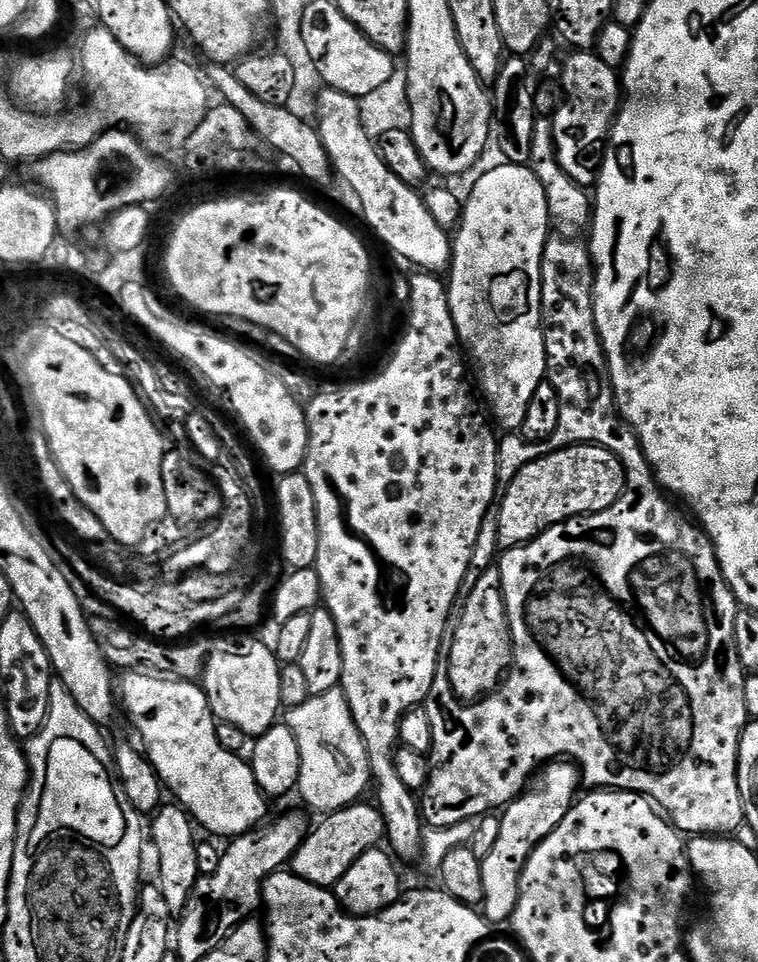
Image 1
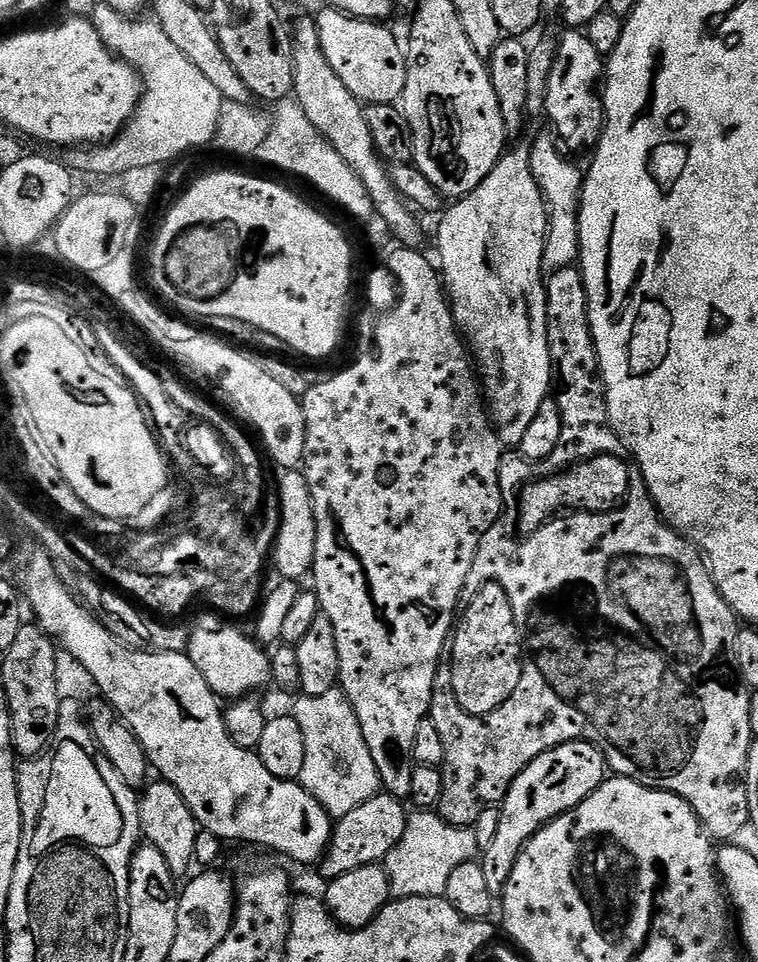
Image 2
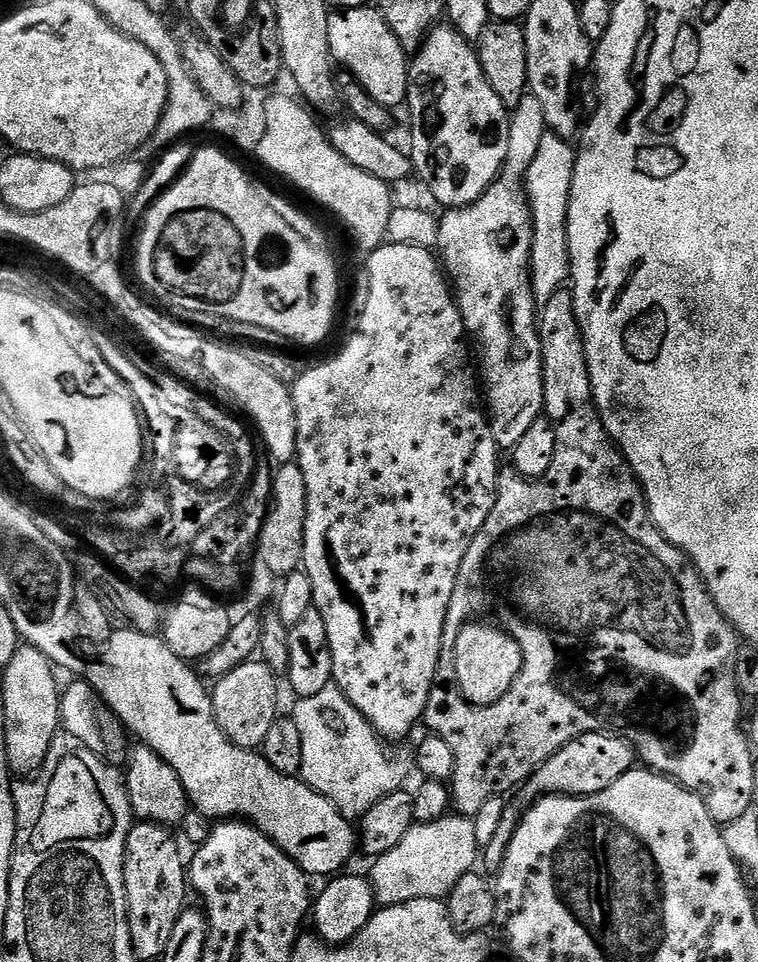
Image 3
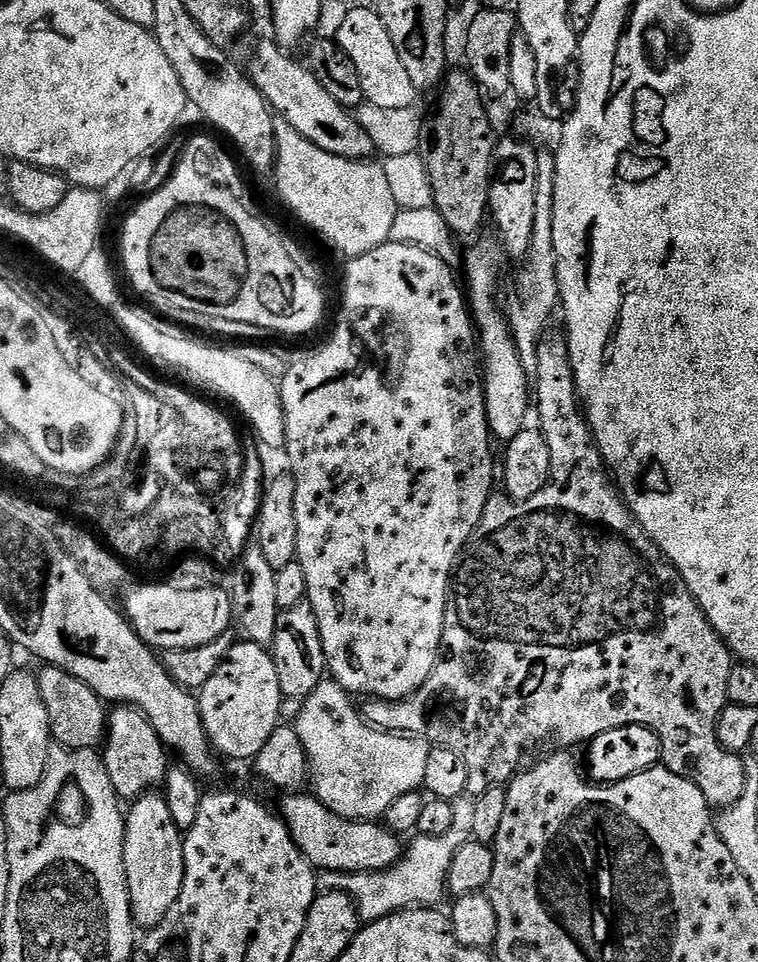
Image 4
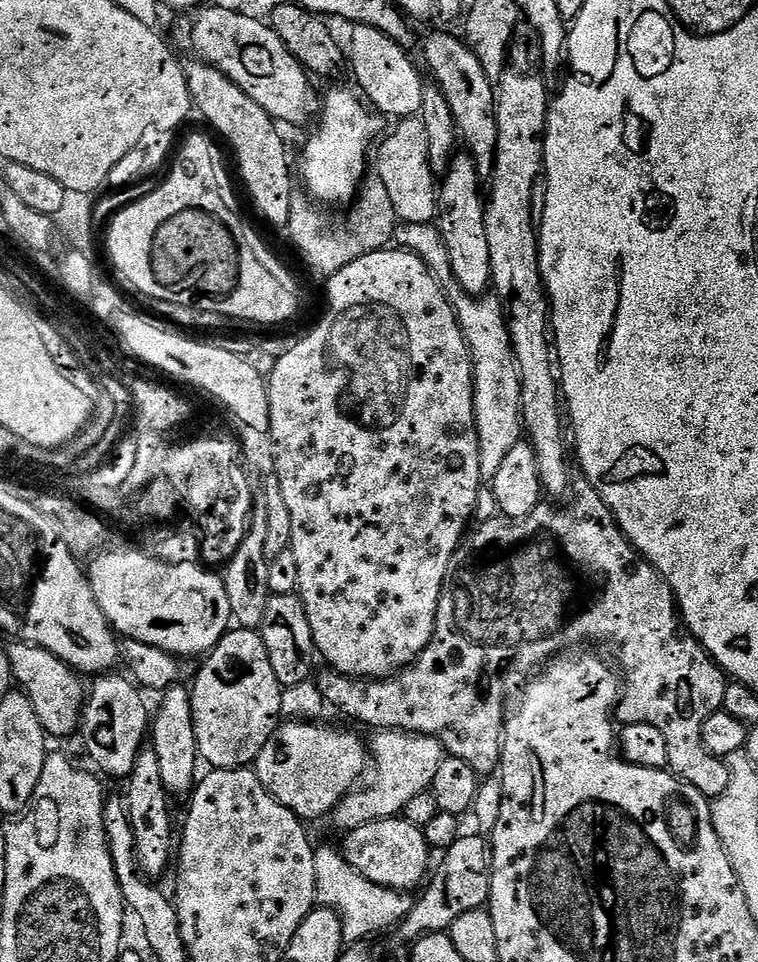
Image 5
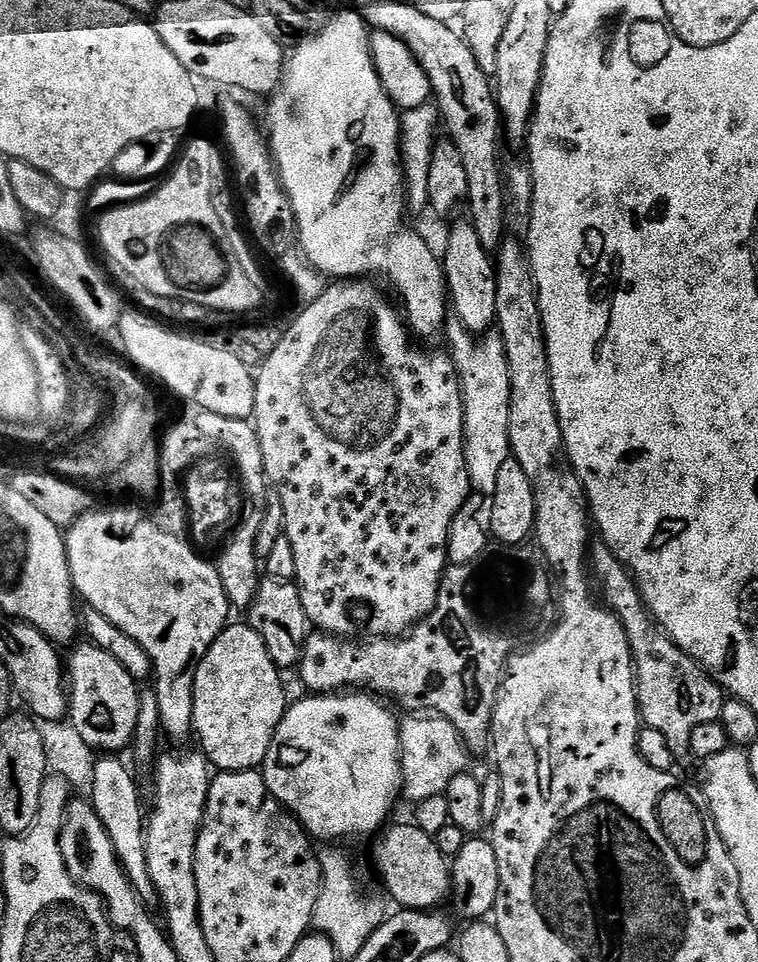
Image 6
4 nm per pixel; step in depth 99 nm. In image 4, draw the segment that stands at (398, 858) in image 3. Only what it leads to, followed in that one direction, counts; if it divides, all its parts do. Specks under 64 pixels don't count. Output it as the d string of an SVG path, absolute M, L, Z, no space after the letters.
M453 830L441 836L415 837L412 845L407 845L406 851L401 855L398 863L383 872L326 872L321 871L318 876L318 884L321 889L333 892L344 892L356 904L356 909L361 921L371 922L381 920L384 916L393 916L395 912L402 912L405 908L417 906L436 906L439 900L448 892L448 875L450 866L454 862L454 854L466 843L465 837L459 836L459 831Z

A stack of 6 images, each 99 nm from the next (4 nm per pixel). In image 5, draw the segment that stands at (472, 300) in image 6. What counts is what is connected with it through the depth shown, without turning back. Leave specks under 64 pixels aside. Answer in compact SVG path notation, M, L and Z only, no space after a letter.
M457 154L453 156L452 161L448 163L448 170L444 173L442 179L439 181L439 213L438 213L438 227L442 238L446 242L446 250L450 254L450 264L454 266L454 276L458 278L458 282L462 286L462 290L466 290L471 296L482 296L489 291L492 283L492 271L490 270L490 246L486 242L486 222L484 221L484 209L486 207L485 197L482 195L482 188L480 192L480 185L482 185L482 179L476 172L475 162L468 154Z

